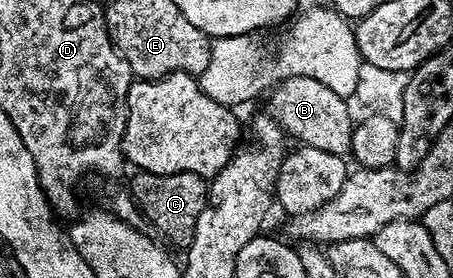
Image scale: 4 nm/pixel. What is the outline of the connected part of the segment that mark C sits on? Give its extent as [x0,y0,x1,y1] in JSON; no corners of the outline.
[129,170,208,249]

